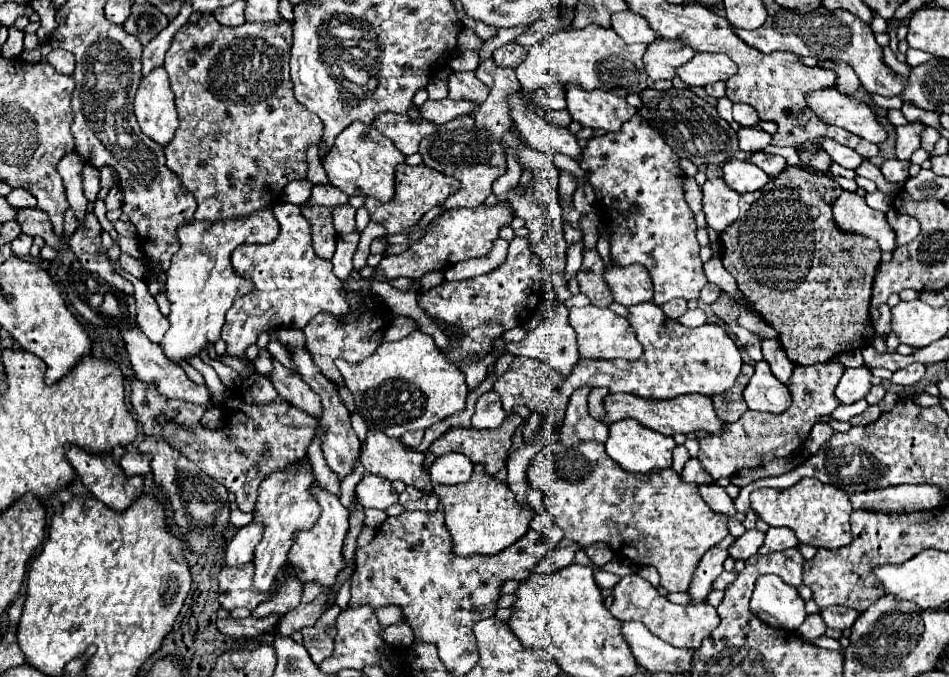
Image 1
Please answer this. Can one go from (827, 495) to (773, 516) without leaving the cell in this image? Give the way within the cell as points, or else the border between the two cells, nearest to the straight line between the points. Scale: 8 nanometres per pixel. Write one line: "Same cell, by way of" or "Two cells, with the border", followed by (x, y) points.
Same cell, by way of (794, 524)

